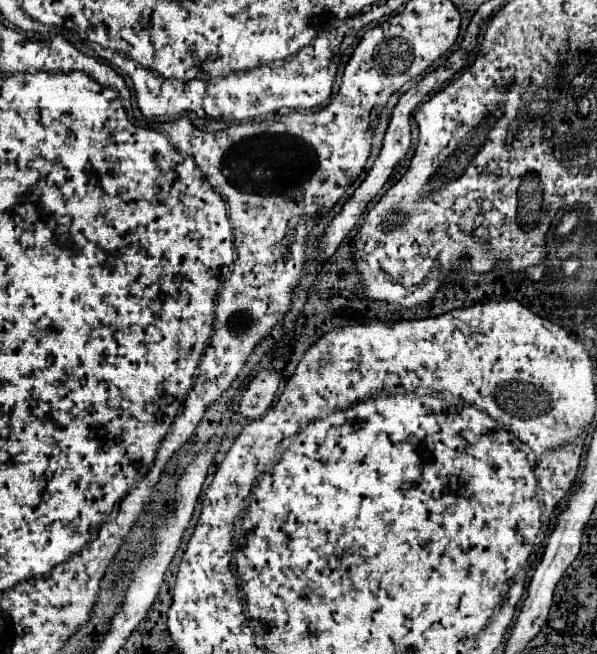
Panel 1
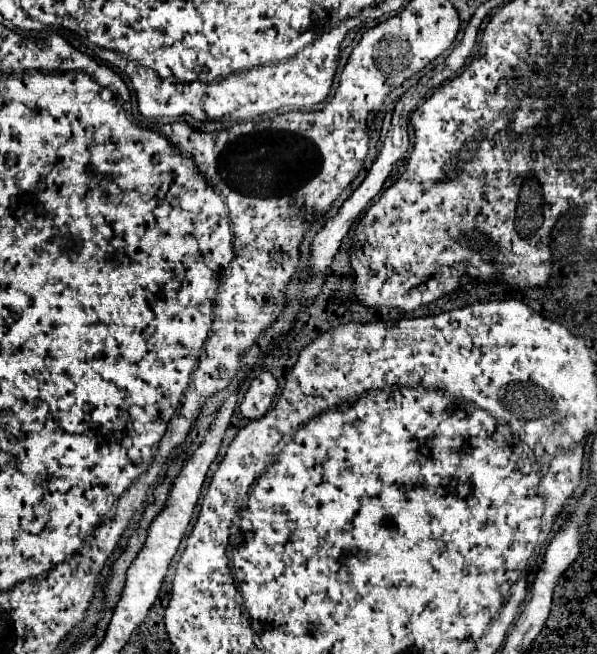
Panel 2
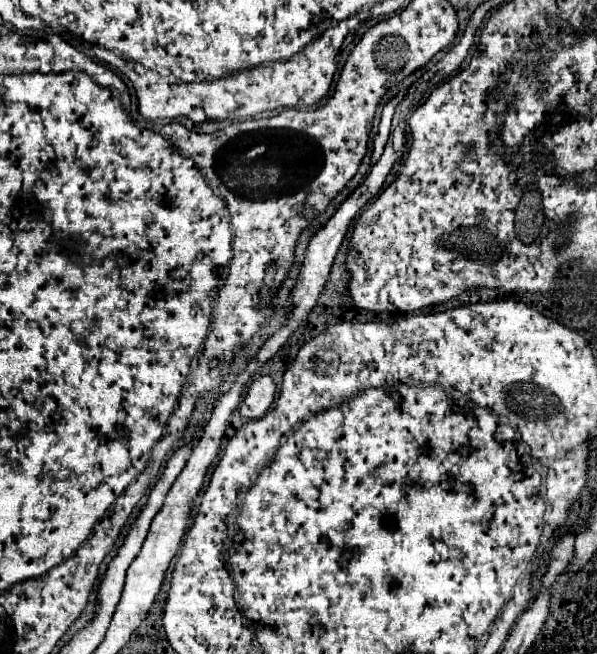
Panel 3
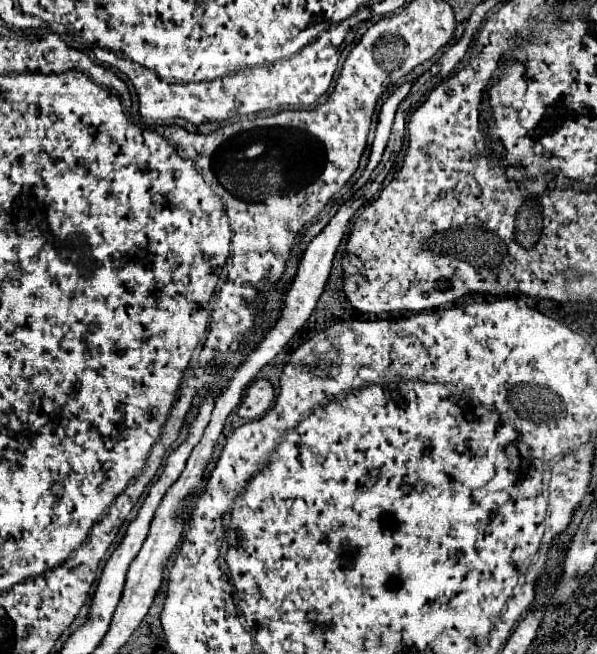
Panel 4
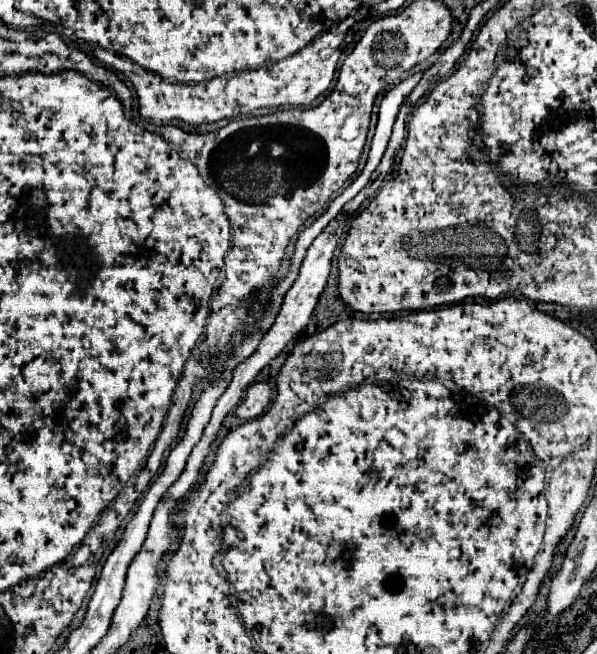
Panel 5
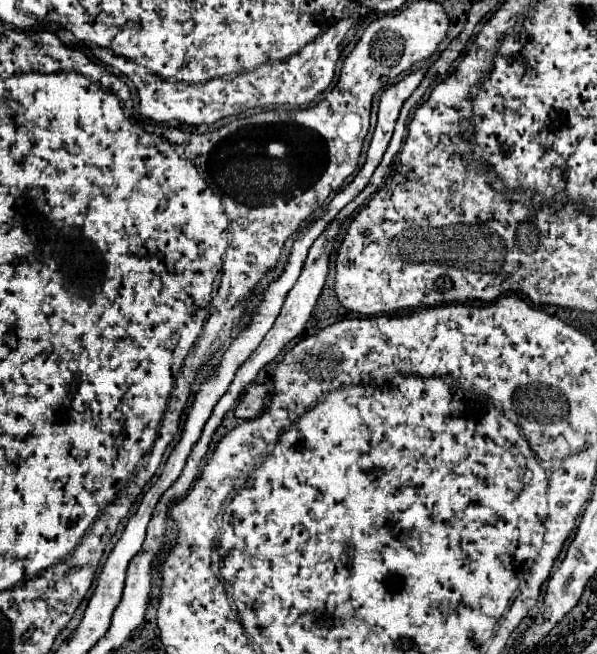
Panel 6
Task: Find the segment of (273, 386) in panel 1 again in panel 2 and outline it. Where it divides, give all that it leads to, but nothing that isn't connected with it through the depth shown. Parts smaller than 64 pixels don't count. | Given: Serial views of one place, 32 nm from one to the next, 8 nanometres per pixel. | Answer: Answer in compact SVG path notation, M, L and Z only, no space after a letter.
M262 372L258 378L252 380L248 392L244 394L244 402L240 404L240 414L250 420L262 418L274 402L276 388L278 382L274 380L274 376L270 372Z

